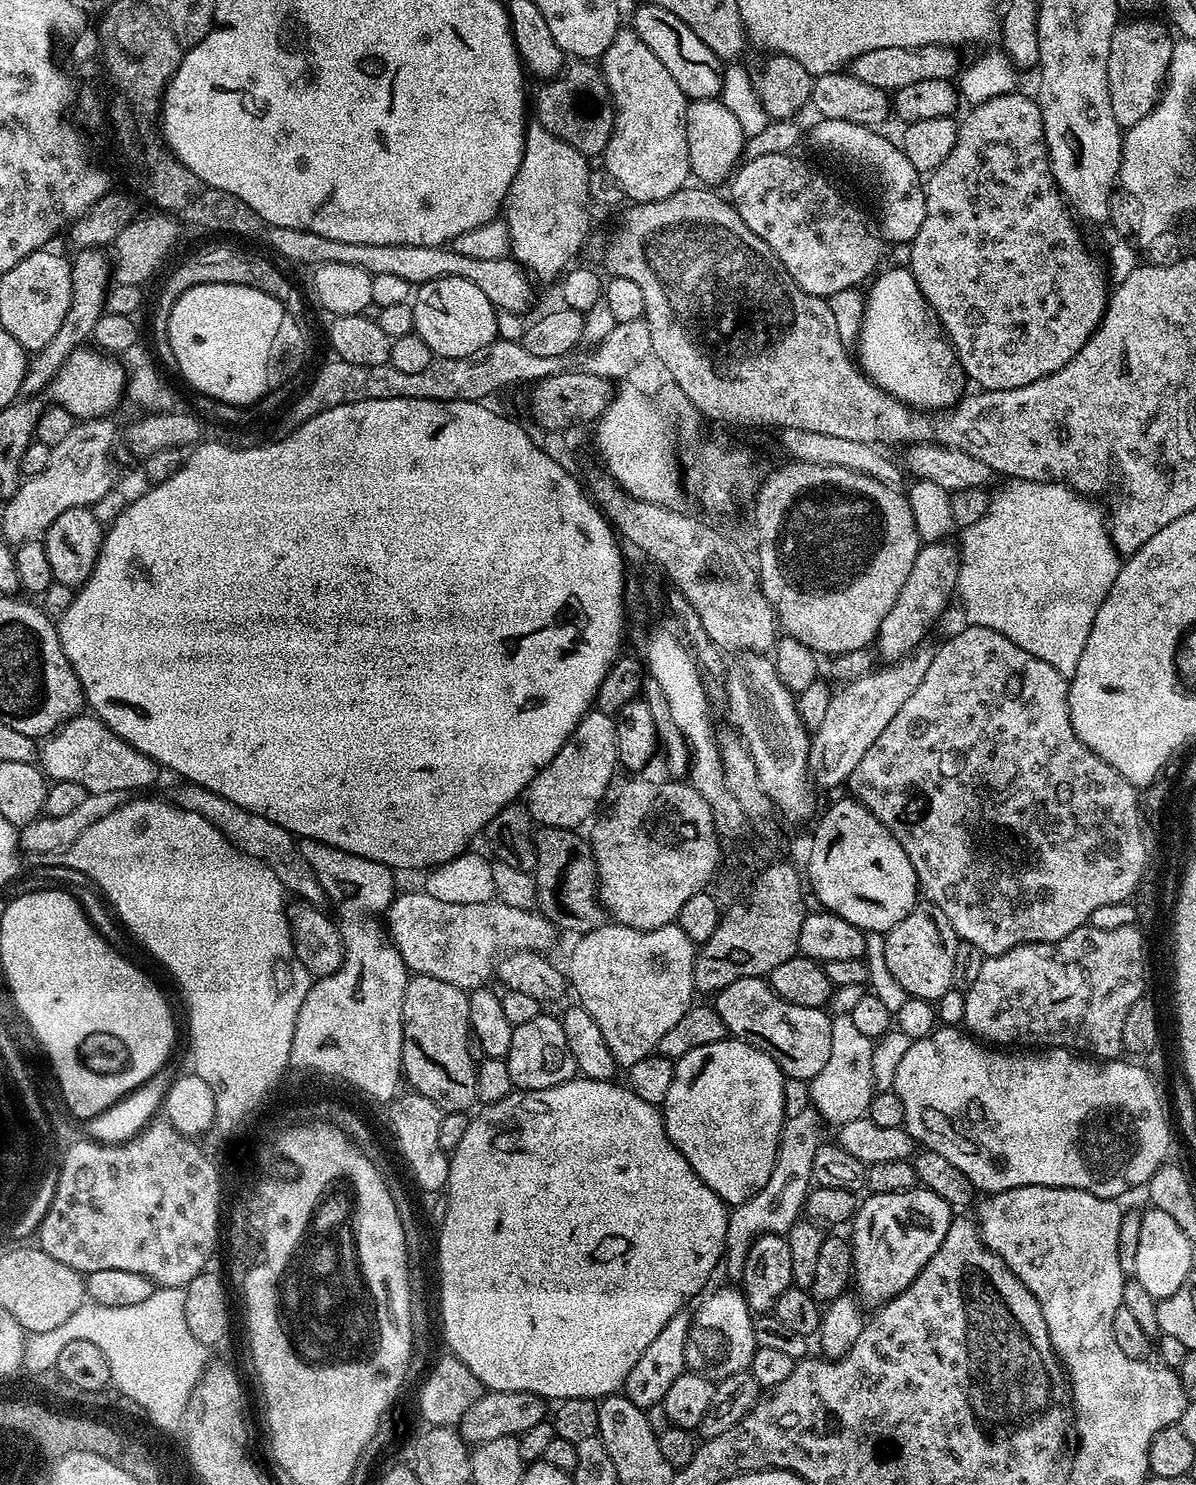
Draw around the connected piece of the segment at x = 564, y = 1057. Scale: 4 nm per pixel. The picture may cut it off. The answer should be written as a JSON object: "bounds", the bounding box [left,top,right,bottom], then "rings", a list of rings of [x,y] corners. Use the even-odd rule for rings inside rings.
{"bounds":[506,1014,578,1092],"rings":[[[542,1014],[522,1026],[513,1028],[506,1059],[513,1085],[526,1092],[558,1086],[562,1082],[573,1079],[578,1072],[574,1056],[566,1046],[561,1021],[556,1016],[552,1017],[548,1014]]]}

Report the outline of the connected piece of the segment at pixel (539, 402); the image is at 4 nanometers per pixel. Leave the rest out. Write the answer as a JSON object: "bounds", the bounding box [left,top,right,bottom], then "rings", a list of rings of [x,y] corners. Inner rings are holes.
{"bounds":[528,370,614,433],"rings":[[[579,370],[555,372],[535,381],[531,385],[532,393],[528,396],[528,412],[538,427],[544,428],[545,433],[564,432],[575,424],[588,424],[599,420],[601,414],[608,409],[614,395],[613,381],[598,374],[586,374]]]}

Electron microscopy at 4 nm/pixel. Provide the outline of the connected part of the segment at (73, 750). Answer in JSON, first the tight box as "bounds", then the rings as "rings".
{"bounds":[38,714,158,794],"rings":[[[92,714],[76,716],[47,737],[39,745],[38,764],[49,781],[78,782],[78,786],[89,793],[120,791],[128,794],[131,788],[150,787],[158,773],[158,766],[150,757],[130,747]]]}

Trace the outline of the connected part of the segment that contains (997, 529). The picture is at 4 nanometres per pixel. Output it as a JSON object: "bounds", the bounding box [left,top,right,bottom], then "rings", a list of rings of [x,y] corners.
{"bounds":[955,478,1122,678],"rings":[[[1015,478],[1004,482],[1004,485],[995,493],[991,493],[988,501],[988,511],[978,519],[974,525],[963,529],[964,537],[958,540],[960,549],[960,569],[956,579],[955,595],[960,596],[960,604],[964,607],[964,616],[969,625],[977,624],[990,630],[998,630],[1014,646],[1022,646],[1026,654],[1034,654],[1034,658],[1042,658],[1042,662],[1050,662],[1058,674],[1070,678],[1074,670],[1078,670],[1078,662],[1082,659],[1082,646],[1086,646],[1086,638],[1090,638],[1090,626],[1094,626],[1094,614],[1098,614],[1098,606],[1106,598],[1110,586],[1114,586],[1114,578],[1118,578],[1122,557],[1116,551],[1112,540],[1108,537],[1106,516],[1091,504],[1087,495],[1081,494],[1075,488],[1063,482],[1045,482],[1043,480],[1018,480]]]}

